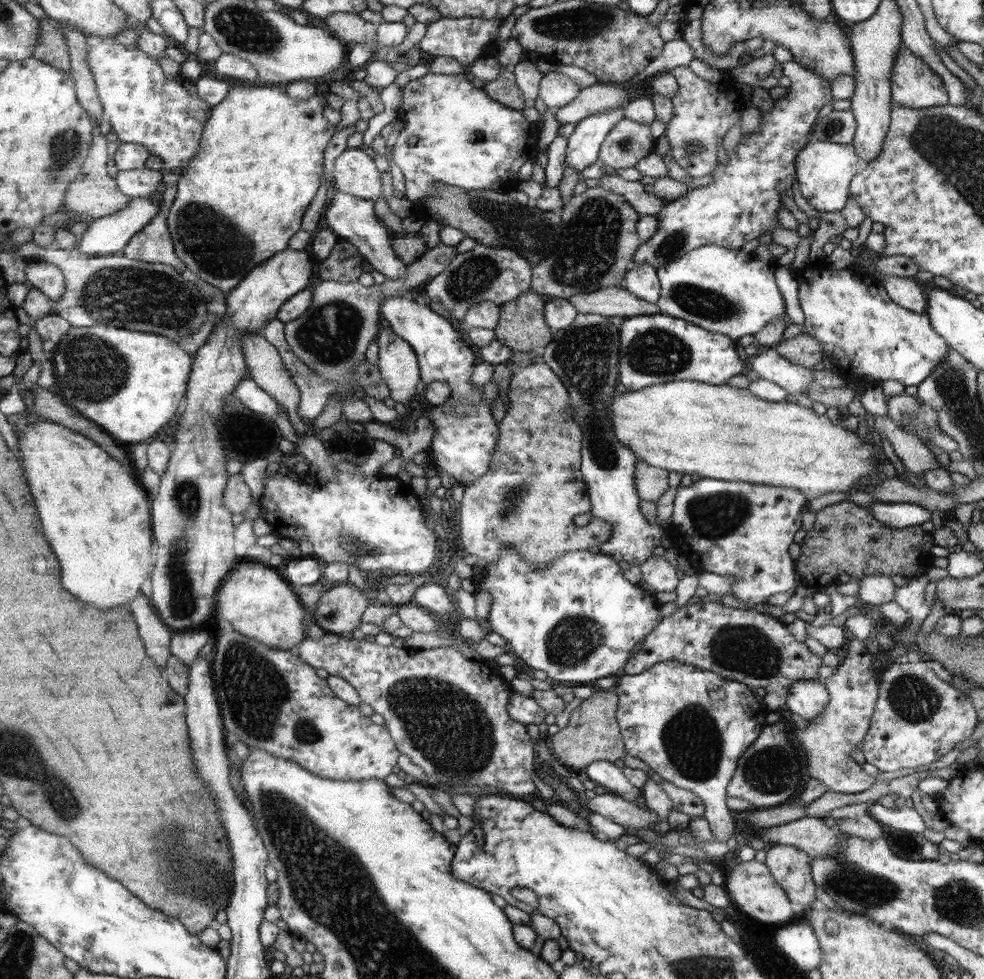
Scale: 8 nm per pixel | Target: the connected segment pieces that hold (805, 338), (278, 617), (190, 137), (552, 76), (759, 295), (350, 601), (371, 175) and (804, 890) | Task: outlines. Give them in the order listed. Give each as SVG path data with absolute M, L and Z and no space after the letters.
M806 331L790 339L783 339L775 348L786 359L804 368L810 368L810 370L813 370L818 362L822 362L826 355L822 351L822 343Z
M244 559L238 567L226 575L226 582L217 592L217 613L220 619L228 620L233 629L246 637L252 637L268 647L295 650L306 636L302 618L306 614L294 588L272 567L263 562Z
M114 39L93 40L85 51L88 68L92 70L96 90L102 101L104 118L112 125L112 131L116 132L122 143L142 144L151 154L162 159L162 173L171 173L182 165L179 173L184 175L184 168L188 167L188 161L198 154L201 146L200 134L205 130L210 113L210 104L205 100L200 102L196 81L184 79L182 76L171 77L166 74L166 68L162 68L159 60L155 60L150 54L141 52L135 46L126 47L118 44Z
M549 71L542 77L540 97L552 109L570 104L581 92L580 85L558 71Z
M716 245L703 246L688 252L682 259L657 268L661 295L655 303L662 314L686 320L710 332L722 333L735 339L740 339L745 334L755 335L770 320L786 314L784 296L776 284L776 265L761 262L754 253L746 254L743 250L728 250Z
M351 583L323 586L312 619L326 633L350 634L362 623L368 598Z
M348 149L334 163L332 186L338 191L366 200L376 201L382 196L380 170L362 149Z
M774 844L765 851L764 864L768 866L774 880L782 886L792 902L800 902L805 907L816 900L816 886L812 878L812 860L790 844Z

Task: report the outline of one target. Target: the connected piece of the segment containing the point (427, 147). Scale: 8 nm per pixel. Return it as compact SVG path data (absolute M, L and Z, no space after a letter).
M428 73L422 78L410 80L402 88L402 105L400 106L400 118L405 122L405 128L400 131L397 141L395 143L394 152L392 157L395 159L396 164L401 168L405 178L405 195L413 206L419 210L422 204L422 199L434 195L436 191L436 183L444 183L452 186L457 186L466 190L500 190L502 184L506 182L514 182L518 168L528 162L528 160L536 161L538 156L538 130L532 130L532 124L522 116L522 111L517 109L507 108L506 105L500 101L494 100L488 93L484 92L482 88L476 88L471 83L471 76L467 74L434 74Z

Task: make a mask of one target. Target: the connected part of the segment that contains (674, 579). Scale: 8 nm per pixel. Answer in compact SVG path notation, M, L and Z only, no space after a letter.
M665 554L650 556L650 560L645 560L640 565L640 570L641 580L646 581L654 592L674 592L676 584L680 582L674 566L670 562L666 562Z

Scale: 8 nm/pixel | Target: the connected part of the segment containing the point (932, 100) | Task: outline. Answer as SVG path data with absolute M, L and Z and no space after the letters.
M904 46L894 63L890 81L893 102L905 108L931 108L948 104L948 93L942 77Z

